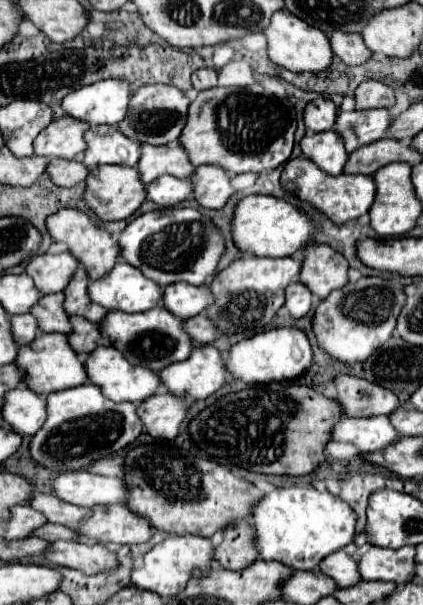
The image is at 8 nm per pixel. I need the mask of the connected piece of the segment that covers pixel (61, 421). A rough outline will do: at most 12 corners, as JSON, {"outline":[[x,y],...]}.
{"outline":[[97,384],[47,396],[35,462],[81,470],[143,430]]}

